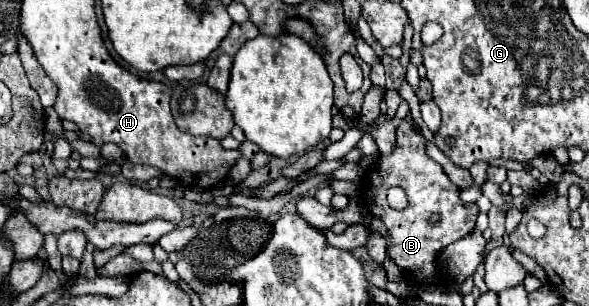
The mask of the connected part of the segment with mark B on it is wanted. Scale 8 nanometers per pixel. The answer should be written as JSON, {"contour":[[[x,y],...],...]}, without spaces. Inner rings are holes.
{"contour":[[[409,116],[401,122],[397,130],[397,148],[393,154],[383,156],[379,168],[373,168],[365,178],[365,188],[361,190],[365,206],[369,206],[369,212],[379,216],[389,234],[389,254],[394,263],[408,274],[411,282],[430,285],[437,281],[443,282],[441,273],[436,265],[437,254],[449,246],[455,240],[465,238],[475,228],[477,220],[477,206],[469,204],[465,206],[459,198],[459,188],[447,178],[443,168],[433,162],[425,152],[425,138],[417,136],[409,128]],[[391,186],[401,186],[407,192],[409,206],[405,210],[393,210],[387,204],[387,190]],[[431,214],[439,214],[439,224],[431,226],[429,218]]]}

